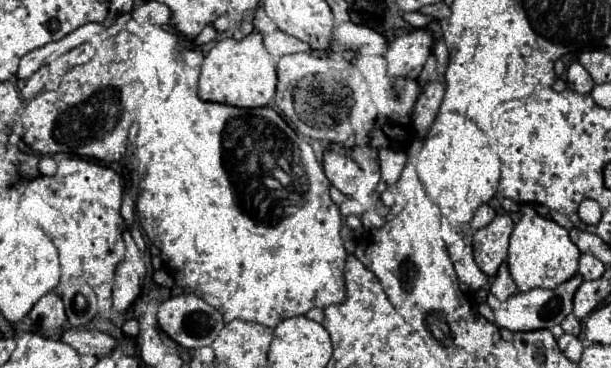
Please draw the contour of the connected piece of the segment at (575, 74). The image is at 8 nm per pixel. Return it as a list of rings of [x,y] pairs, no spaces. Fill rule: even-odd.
[[[574,61],[572,65],[568,66],[566,79],[568,87],[578,91],[578,93],[590,93],[590,89],[594,87],[592,77],[588,75],[588,71],[578,61]]]

